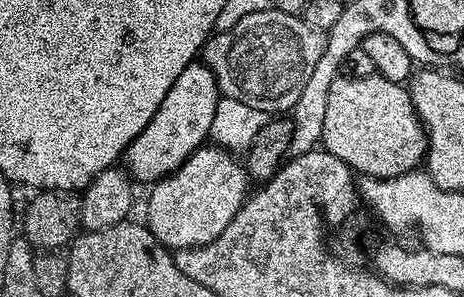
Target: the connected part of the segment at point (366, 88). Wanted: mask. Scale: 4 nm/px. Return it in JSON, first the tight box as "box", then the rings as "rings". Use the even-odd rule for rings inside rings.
{"box":[321,74,427,180],"rings":[[[378,74],[358,79],[338,77],[331,81],[331,89],[327,93],[327,114],[323,116],[321,143],[324,150],[339,157],[339,161],[343,161],[358,176],[369,175],[365,177],[370,180],[394,179],[409,171],[416,171],[427,155],[425,127],[417,116],[408,90],[402,84],[387,81],[387,77]]]}

